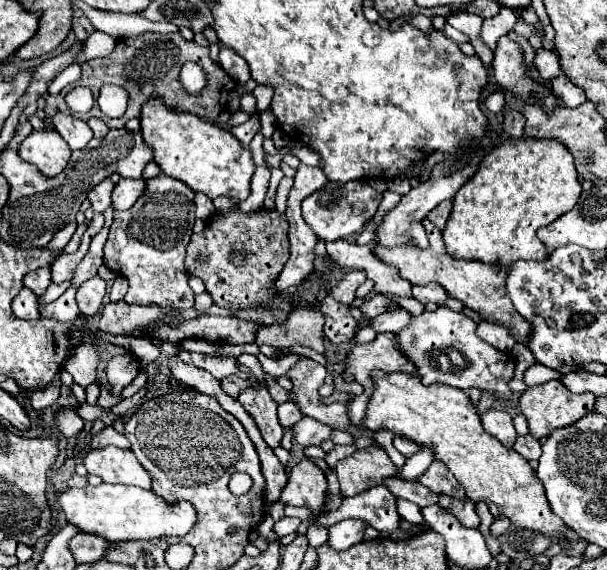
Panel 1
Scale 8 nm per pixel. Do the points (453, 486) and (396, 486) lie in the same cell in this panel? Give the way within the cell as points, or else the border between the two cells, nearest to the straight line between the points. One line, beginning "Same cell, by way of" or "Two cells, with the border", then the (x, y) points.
Two cells, with the border (417, 481), (421, 485), (424, 485), (425, 487), (431, 489), (431, 491), (434, 491), (435, 493), (439, 494)

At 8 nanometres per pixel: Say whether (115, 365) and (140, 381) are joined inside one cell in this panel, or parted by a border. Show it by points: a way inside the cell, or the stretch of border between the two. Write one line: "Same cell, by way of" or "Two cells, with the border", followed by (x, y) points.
Two cells, with the border (120, 396), (124, 388), (127, 387), (138, 376), (141, 367)

